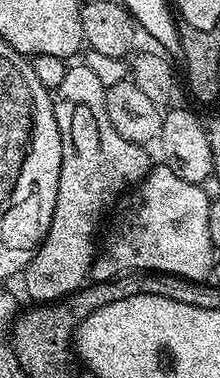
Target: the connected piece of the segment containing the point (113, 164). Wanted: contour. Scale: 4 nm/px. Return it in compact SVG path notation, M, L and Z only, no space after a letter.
M72 63L68 67L61 86L53 89L53 103L57 130L61 134L61 178L57 182L57 206L53 206L53 222L49 222L45 238L21 276L23 288L31 299L28 301L31 302L62 300L69 293L84 287L91 271L91 261L97 255L95 227L98 226L103 211L111 203L114 205L128 189L144 180L153 167L151 156L144 145L129 142L129 138L121 138L121 134L113 130L113 122L109 122L107 113L107 88L103 86L101 79L93 74L87 63Z

